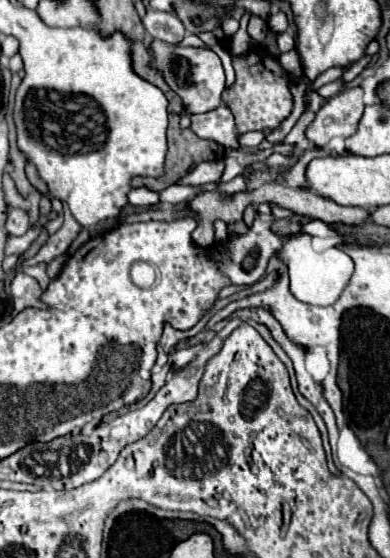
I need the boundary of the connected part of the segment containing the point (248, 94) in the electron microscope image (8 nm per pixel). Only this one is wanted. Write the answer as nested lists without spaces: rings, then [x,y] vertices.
[[[249,52],[241,58],[233,58],[233,66],[235,66],[237,82],[231,90],[223,92],[223,102],[235,114],[237,132],[245,134],[249,130],[277,128],[293,108],[293,100],[289,92],[289,76],[279,64],[279,60],[261,52]]]

